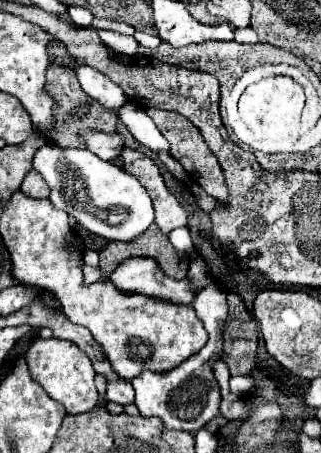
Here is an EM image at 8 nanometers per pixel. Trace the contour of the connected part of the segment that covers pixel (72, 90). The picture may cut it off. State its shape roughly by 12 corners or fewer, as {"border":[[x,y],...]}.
{"border":[[47,67],[59,149],[85,149],[81,131],[115,133],[117,113],[91,99],[71,67]]}

